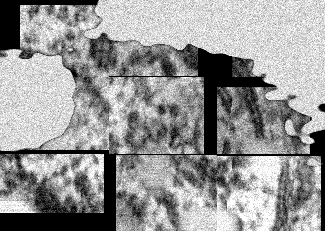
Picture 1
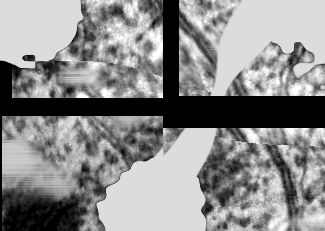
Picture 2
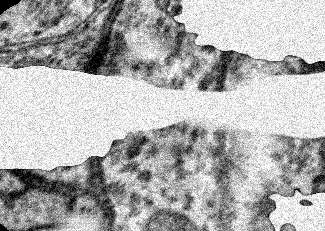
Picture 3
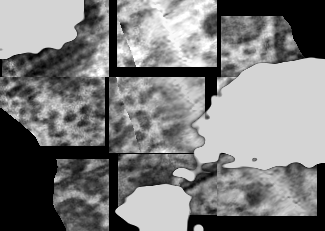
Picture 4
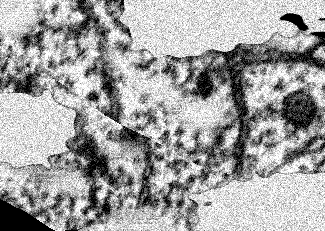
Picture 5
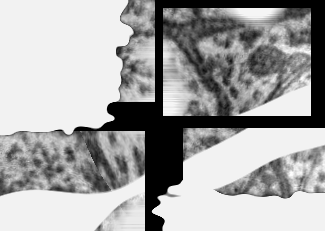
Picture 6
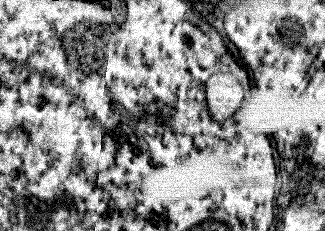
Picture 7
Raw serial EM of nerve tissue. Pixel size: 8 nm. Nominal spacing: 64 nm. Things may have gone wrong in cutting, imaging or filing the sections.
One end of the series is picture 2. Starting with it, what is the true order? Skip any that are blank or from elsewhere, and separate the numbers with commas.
2, 4, 1, 7, 5, 6, 3

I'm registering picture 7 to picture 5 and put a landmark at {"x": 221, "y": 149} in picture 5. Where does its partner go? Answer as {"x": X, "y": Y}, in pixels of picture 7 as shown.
{"x": 238, "y": 102}

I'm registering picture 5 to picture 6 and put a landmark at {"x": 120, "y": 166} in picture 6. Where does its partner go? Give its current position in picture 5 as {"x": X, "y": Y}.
{"x": 159, "y": 153}

